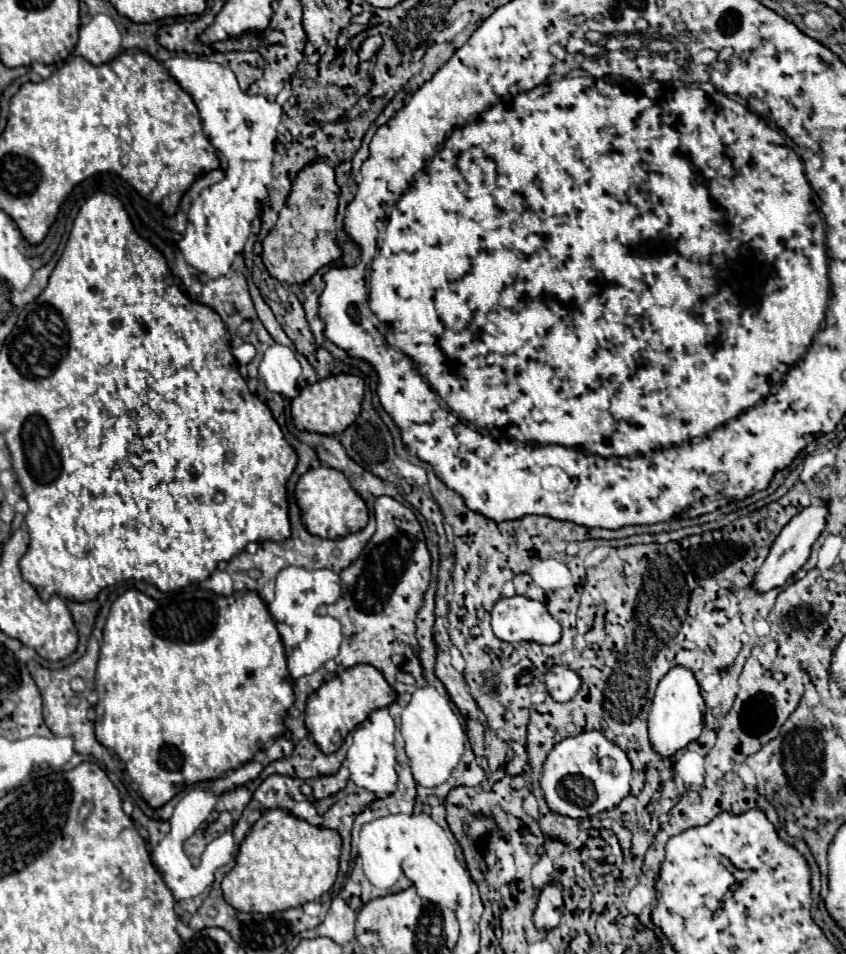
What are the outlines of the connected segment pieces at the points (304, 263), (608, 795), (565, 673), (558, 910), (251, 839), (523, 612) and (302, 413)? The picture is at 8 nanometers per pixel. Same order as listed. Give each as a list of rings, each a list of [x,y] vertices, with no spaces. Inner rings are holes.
[[[326,162],[308,164],[296,176],[292,192],[282,208],[276,226],[268,232],[262,246],[262,260],[272,278],[292,286],[308,282],[322,266],[338,260],[342,250],[336,242],[336,208],[338,186],[334,182],[334,168]]]
[[[598,730],[582,732],[558,742],[544,762],[542,790],[550,810],[570,818],[590,818],[612,810],[630,794],[632,764],[616,742],[604,738]]]
[[[552,666],[544,676],[544,684],[556,702],[572,700],[580,690],[580,682],[580,676],[564,666]]]
[[[550,882],[542,892],[540,900],[534,912],[534,924],[538,928],[554,928],[560,922],[564,910],[564,898],[562,898],[562,886],[558,882]]]
[[[280,808],[266,810],[262,818],[246,834],[244,842],[240,844],[234,868],[222,880],[224,898],[230,906],[234,906],[240,912],[260,912],[260,914],[282,912],[282,910],[318,900],[336,882],[340,846],[342,846],[342,838],[340,834],[336,834],[336,830],[312,826],[306,820],[296,818],[288,810],[280,810]]]
[[[512,596],[500,598],[492,610],[492,630],[500,640],[506,642],[536,642],[536,644],[556,644],[558,642],[558,622],[548,614],[542,602]]]
[[[330,374],[314,384],[308,384],[292,400],[292,418],[300,430],[320,432],[320,434],[338,434],[346,430],[356,416],[360,414],[360,404],[364,396],[364,380],[354,374]]]

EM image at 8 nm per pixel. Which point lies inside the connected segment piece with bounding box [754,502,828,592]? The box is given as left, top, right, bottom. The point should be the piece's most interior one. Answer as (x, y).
(792, 547)

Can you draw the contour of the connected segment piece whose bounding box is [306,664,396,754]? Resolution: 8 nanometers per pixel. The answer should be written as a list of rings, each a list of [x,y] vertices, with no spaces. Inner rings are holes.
[[[368,664],[352,666],[336,674],[330,682],[324,682],[314,694],[310,694],[306,704],[306,728],[314,736],[318,748],[324,754],[332,754],[344,742],[348,732],[354,730],[354,726],[364,722],[374,710],[390,706],[394,700],[396,692],[380,674],[380,670]]]

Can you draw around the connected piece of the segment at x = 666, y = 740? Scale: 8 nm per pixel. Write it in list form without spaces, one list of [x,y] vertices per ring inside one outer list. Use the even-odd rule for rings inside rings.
[[[674,666],[668,674],[658,682],[652,710],[648,718],[648,732],[652,748],[662,756],[672,756],[676,750],[684,748],[688,742],[696,740],[702,732],[702,718],[704,718],[704,698],[700,694],[700,686],[694,674],[684,666]]]

